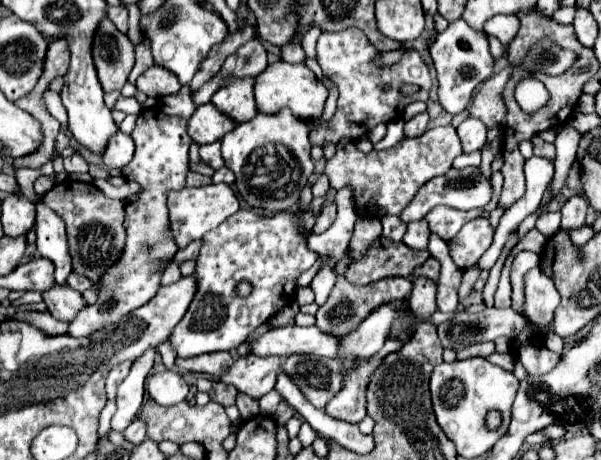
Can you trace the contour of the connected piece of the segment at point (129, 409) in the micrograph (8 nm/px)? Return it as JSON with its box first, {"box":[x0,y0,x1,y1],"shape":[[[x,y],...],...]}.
{"box":[111,350,155,430],"shape":[[[147,350],[141,358],[137,358],[131,366],[129,376],[121,382],[117,392],[117,412],[111,420],[113,430],[125,430],[135,418],[143,402],[143,390],[145,390],[145,378],[153,368],[155,350]]]}

